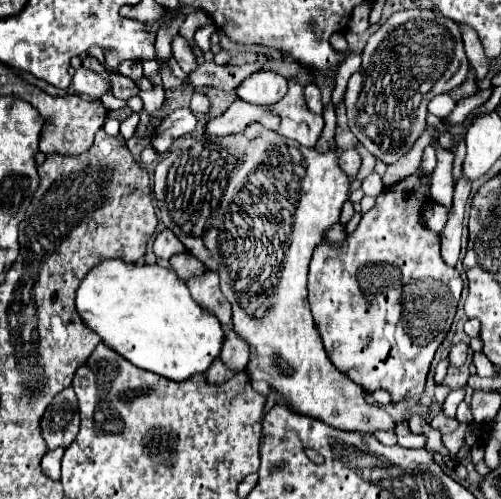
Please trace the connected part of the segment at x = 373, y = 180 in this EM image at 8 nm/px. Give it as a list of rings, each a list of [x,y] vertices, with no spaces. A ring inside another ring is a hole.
[[[372,172],[372,174],[362,182],[364,194],[366,194],[366,196],[372,196],[372,198],[376,198],[376,194],[380,194],[382,188],[384,188],[384,182],[382,182],[382,178],[380,178],[376,172]]]

